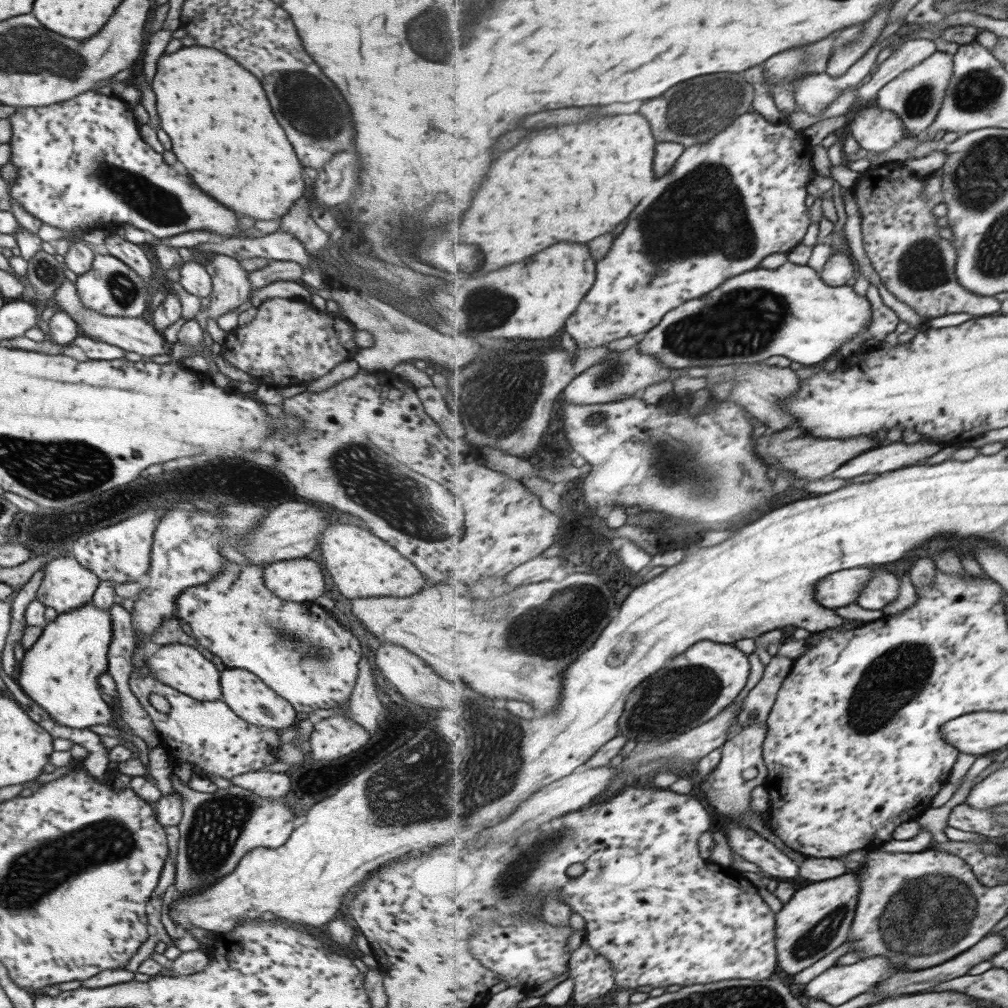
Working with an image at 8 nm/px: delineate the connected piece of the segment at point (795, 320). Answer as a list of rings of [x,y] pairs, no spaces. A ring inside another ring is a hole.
[[[787,261],[777,270],[759,266],[754,271],[728,279],[722,287],[711,292],[711,296],[681,304],[675,308],[675,312],[667,314],[657,327],[646,333],[639,346],[641,352],[658,356],[667,368],[686,370],[690,366],[752,365],[772,356],[786,356],[807,366],[817,366],[865,328],[868,334],[871,323],[870,300],[865,295],[856,294],[851,284],[843,287],[827,285],[815,268]]]

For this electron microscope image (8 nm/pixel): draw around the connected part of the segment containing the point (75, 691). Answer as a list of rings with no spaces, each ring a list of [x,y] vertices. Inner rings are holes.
[[[92,601],[86,602],[77,608],[69,610],[69,612],[63,612],[58,614],[55,620],[49,622],[42,628],[41,635],[37,638],[36,642],[29,650],[25,651],[20,664],[20,671],[14,678],[19,689],[31,700],[33,700],[38,706],[40,706],[53,720],[59,724],[59,726],[67,726],[67,728],[95,728],[98,724],[111,725],[113,722],[113,710],[111,707],[101,699],[101,694],[98,686],[98,677],[101,673],[105,673],[107,670],[107,647],[109,647],[109,641],[111,641],[111,618],[105,610],[97,608]]]

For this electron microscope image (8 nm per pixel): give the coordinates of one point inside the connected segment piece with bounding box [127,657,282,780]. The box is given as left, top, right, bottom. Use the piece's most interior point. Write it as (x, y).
(208, 735)

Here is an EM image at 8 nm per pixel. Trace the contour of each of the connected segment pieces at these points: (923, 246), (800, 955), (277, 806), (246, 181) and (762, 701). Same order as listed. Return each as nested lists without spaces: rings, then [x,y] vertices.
[[[889,162],[879,168],[868,168],[854,186],[854,195],[859,205],[863,247],[872,260],[875,270],[882,278],[886,289],[898,300],[907,304],[925,320],[939,318],[945,314],[967,312],[972,316],[991,316],[1001,310],[1001,302],[993,296],[981,296],[969,292],[959,284],[956,273],[958,252],[949,239],[939,236],[939,226],[935,223],[933,208],[941,203],[940,196],[925,196],[926,178],[910,172],[904,162]]]
[[[845,874],[835,880],[823,880],[796,891],[791,902],[782,905],[777,916],[778,966],[789,976],[813,966],[850,938],[858,911],[859,876]]]
[[[186,785],[182,794],[182,817],[176,824],[179,838],[177,843],[176,867],[175,867],[175,894],[173,901],[185,892],[199,890],[203,886],[216,883],[217,878],[228,875],[235,868],[243,854],[247,854],[253,847],[265,846],[265,848],[277,848],[290,836],[293,830],[295,816],[283,797],[272,801],[257,796],[254,792],[244,789],[242,786],[231,785],[228,788],[216,788],[214,792],[205,793],[189,789]]]
[[[189,46],[171,54],[163,54],[157,60],[155,78],[151,76],[155,108],[161,122],[161,130],[171,140],[171,152],[185,166],[191,180],[213,200],[227,206],[235,214],[247,214],[254,220],[281,218],[291,204],[303,194],[301,166],[287,142],[283,128],[275,122],[269,102],[261,84],[243,70],[235,60],[215,52],[211,48]]]
[[[781,655],[772,657],[772,661],[764,669],[762,679],[744,699],[738,715],[738,724],[741,728],[766,722],[770,718],[778,692],[785,678],[791,674],[793,665],[793,658]]]

